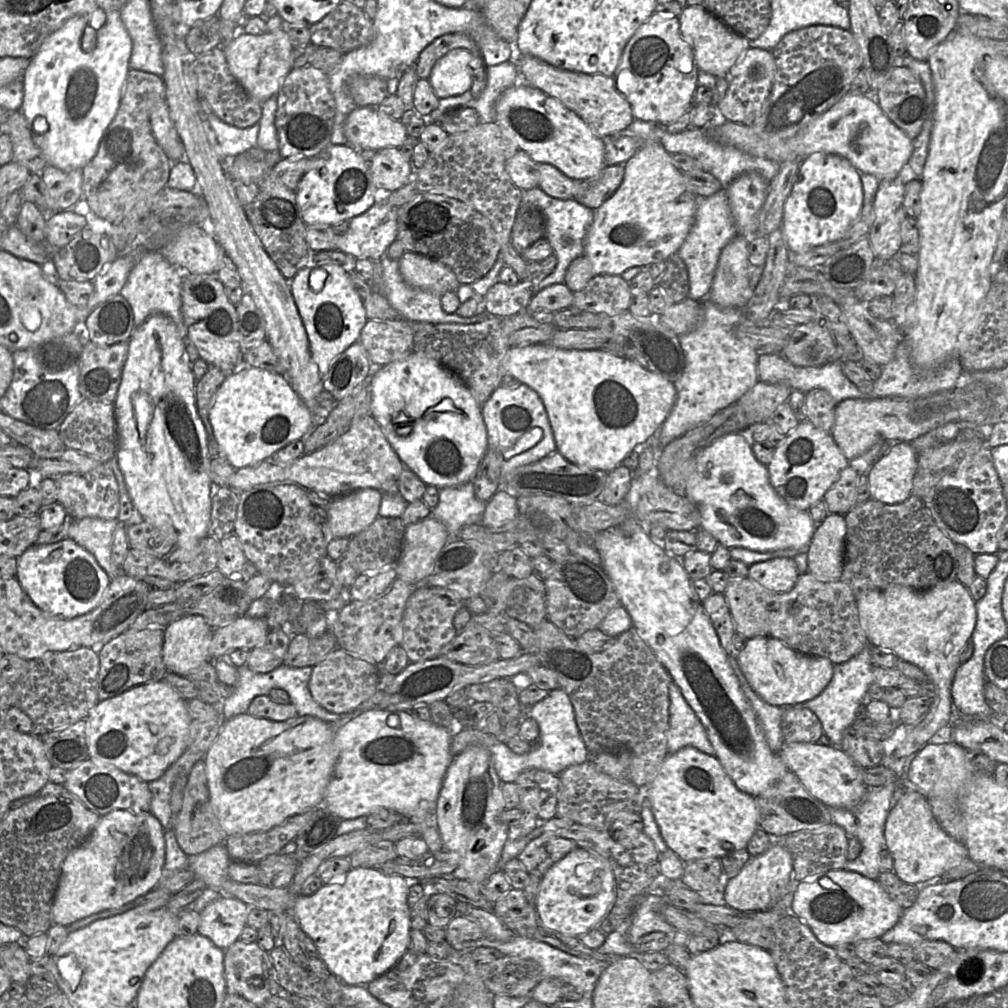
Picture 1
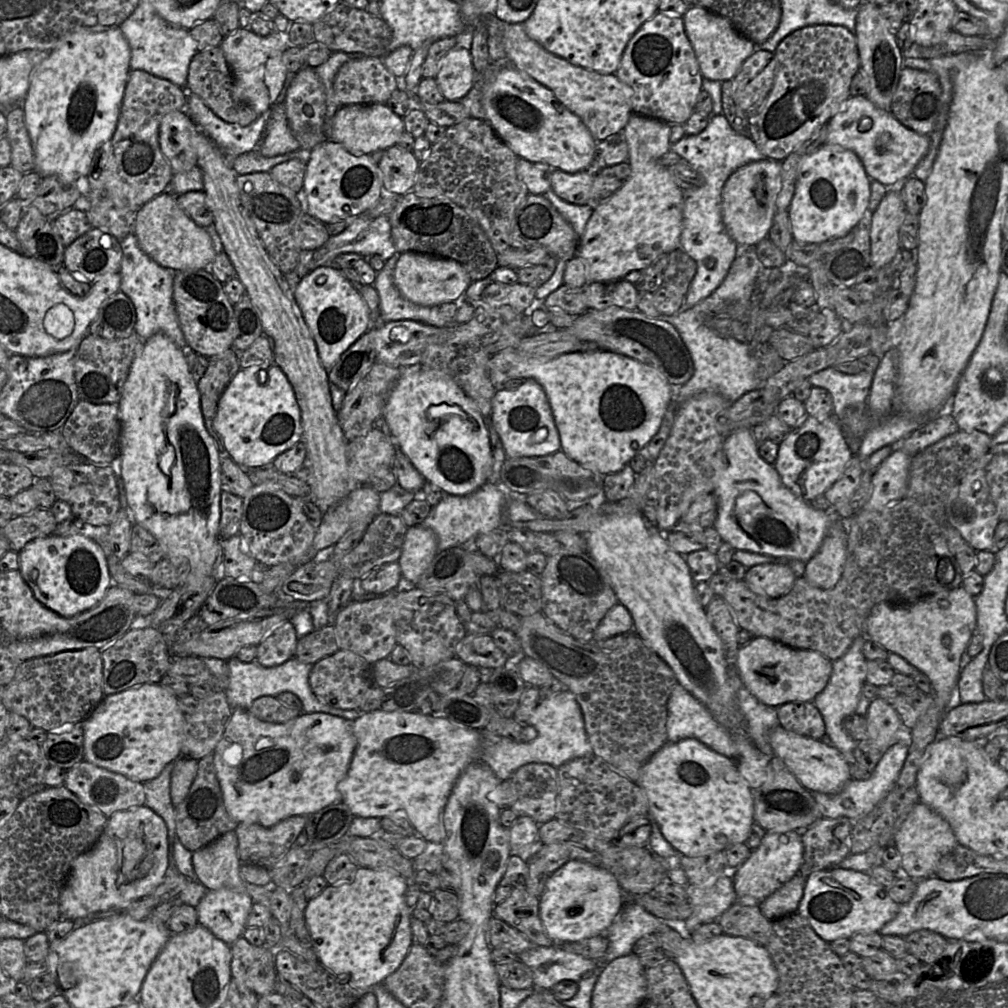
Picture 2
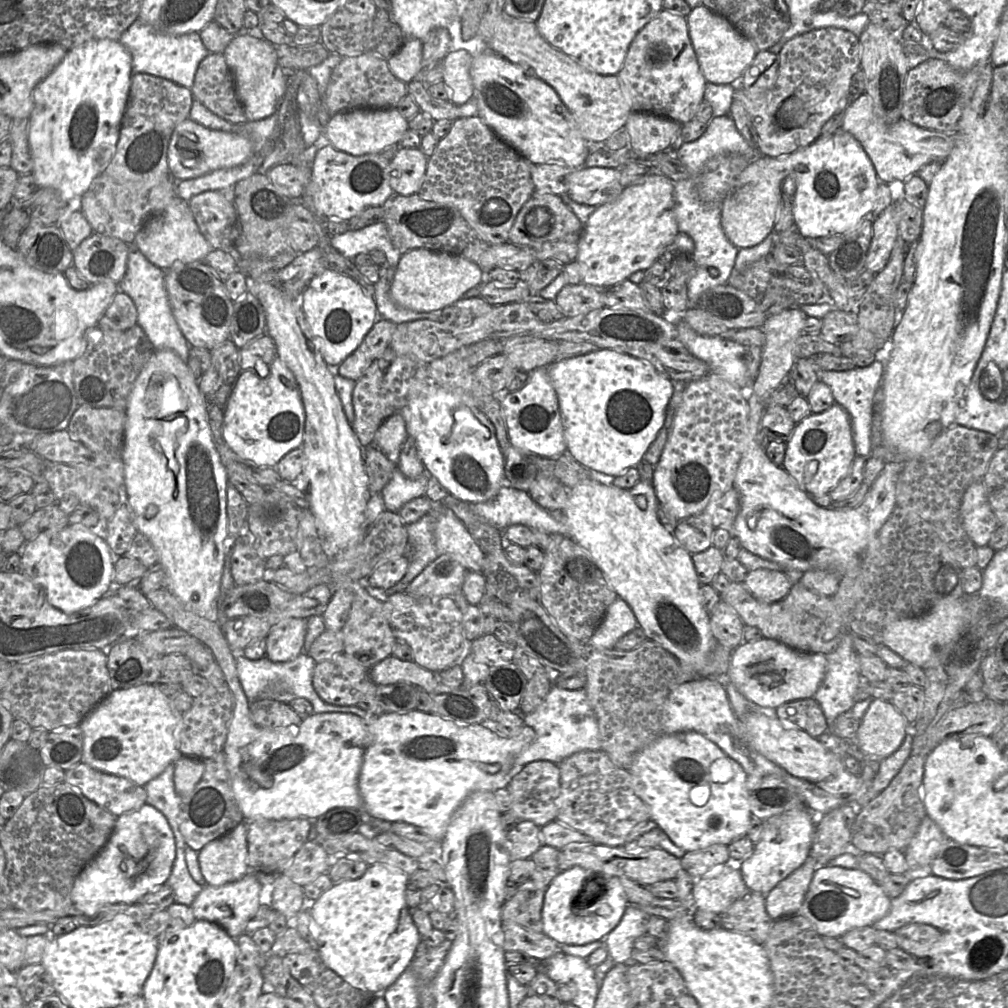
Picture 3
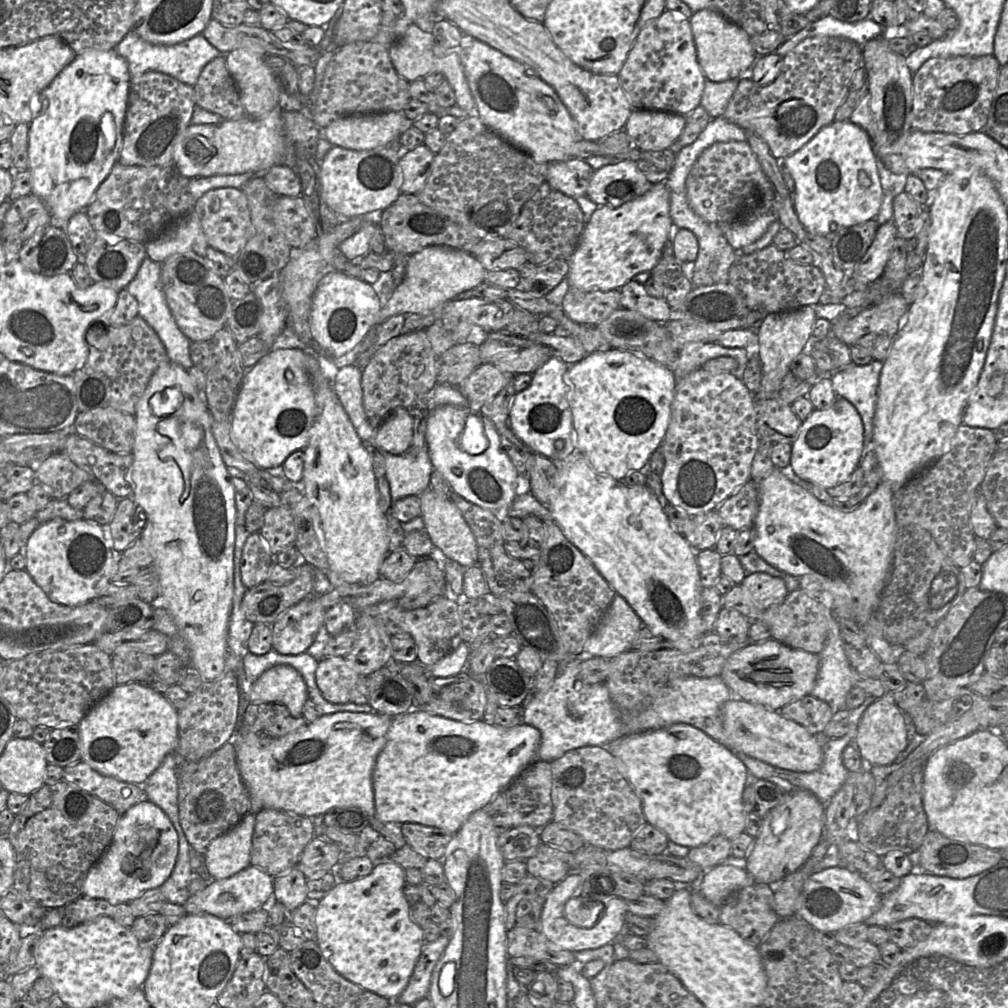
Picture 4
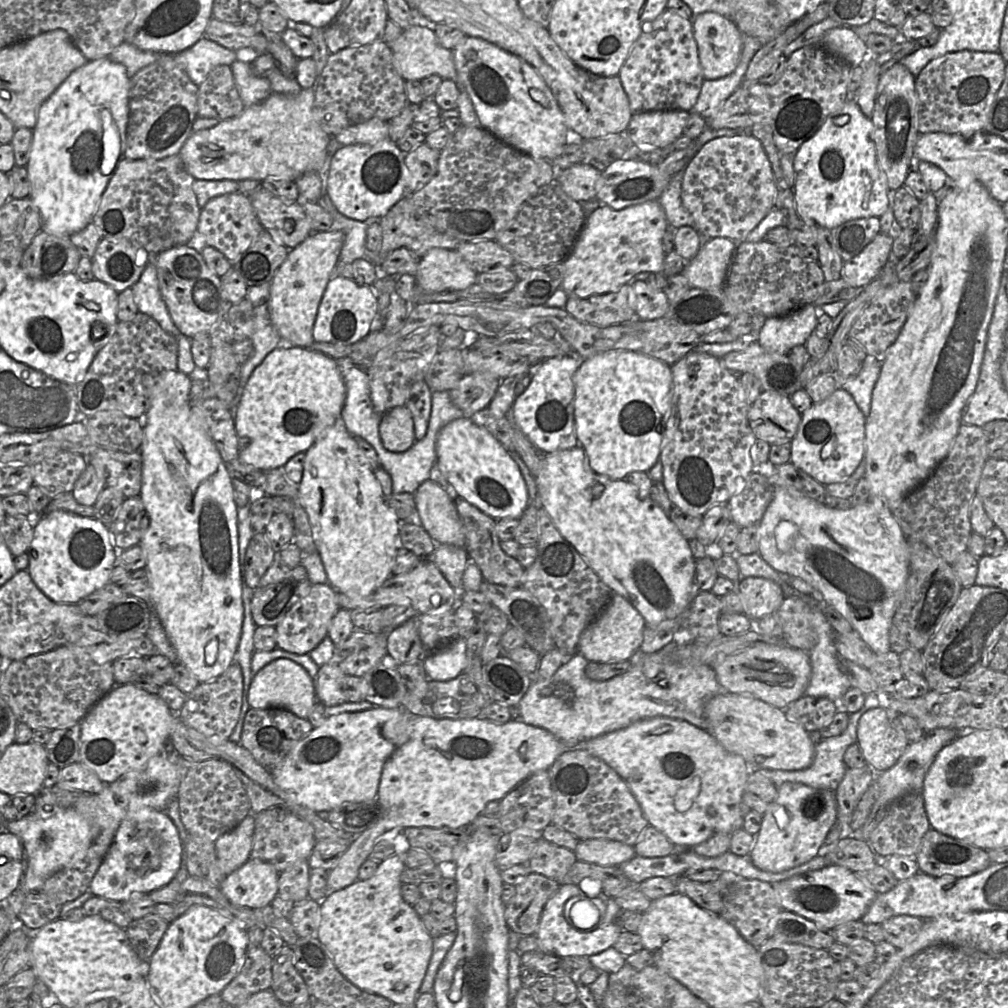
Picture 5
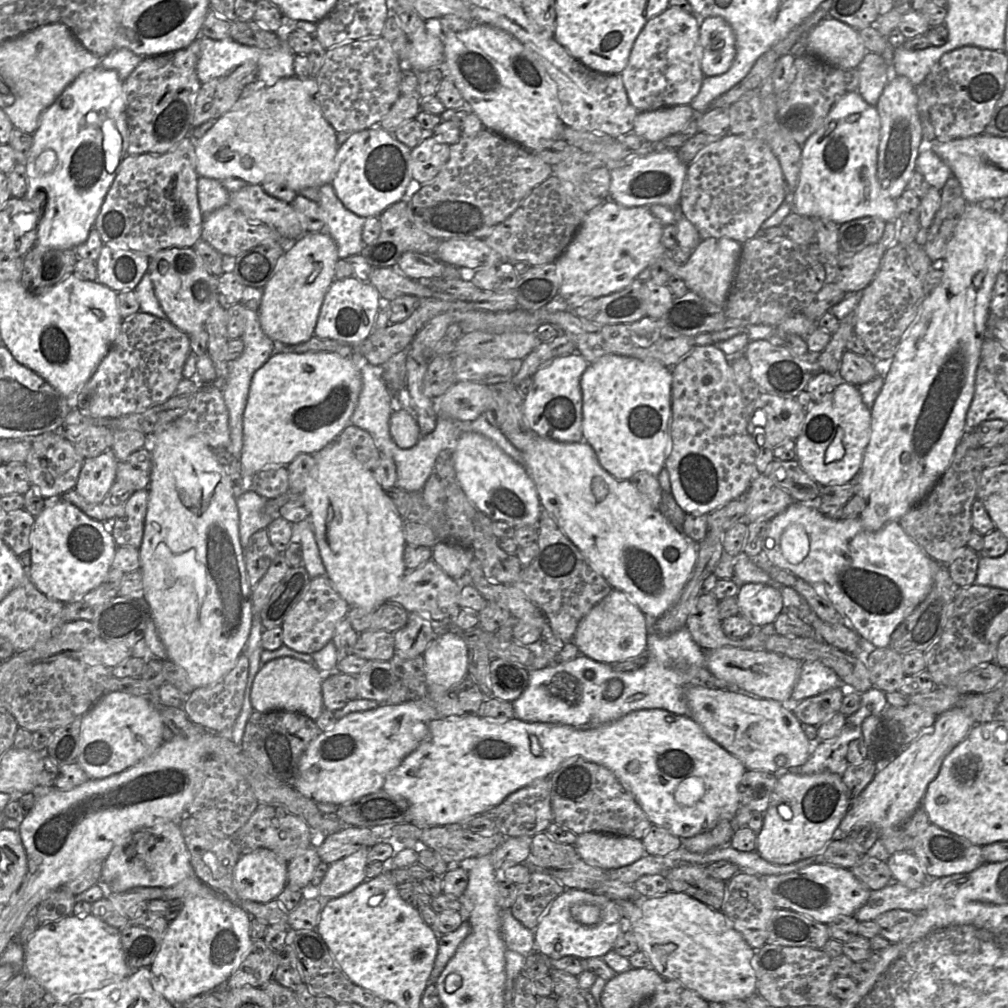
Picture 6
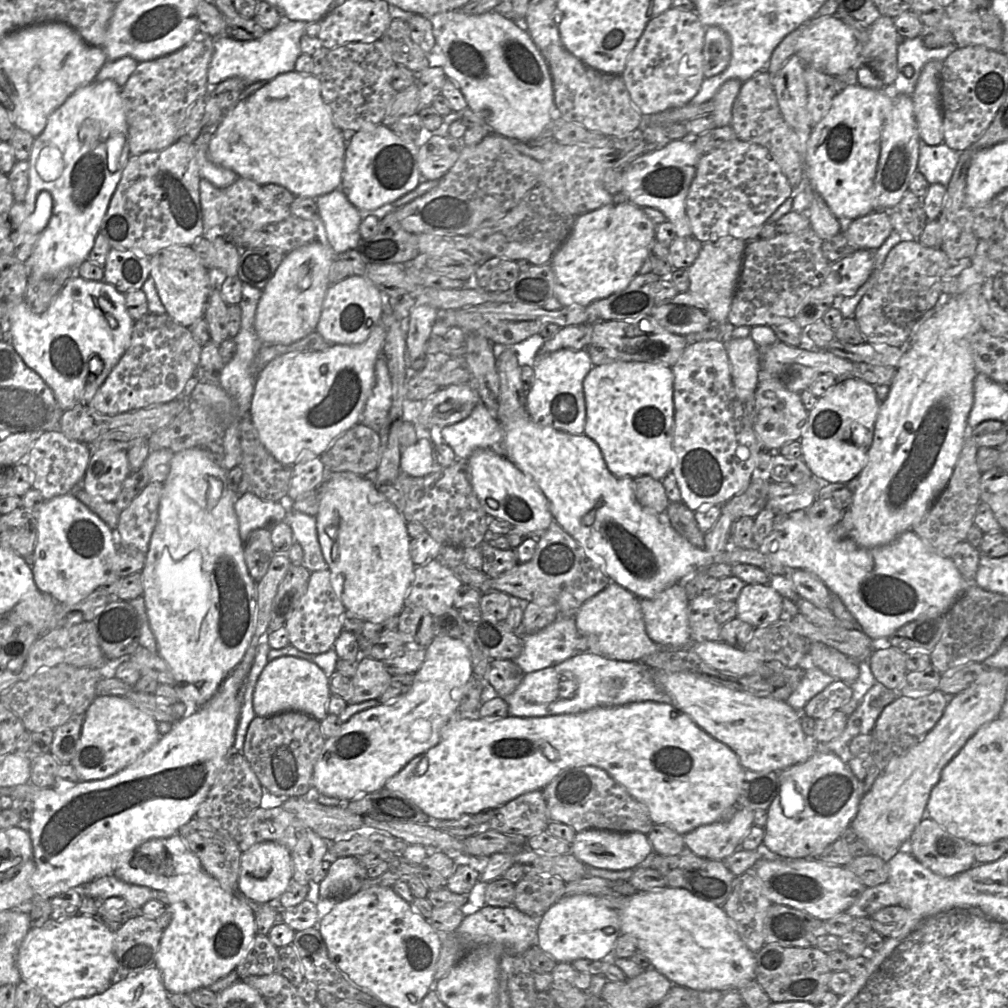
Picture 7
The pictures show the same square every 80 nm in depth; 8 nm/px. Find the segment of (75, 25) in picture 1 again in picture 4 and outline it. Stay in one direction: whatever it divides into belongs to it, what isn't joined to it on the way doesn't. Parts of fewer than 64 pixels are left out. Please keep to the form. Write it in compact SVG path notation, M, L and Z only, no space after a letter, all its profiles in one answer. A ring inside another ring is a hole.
M89 49L76 55L36 97L41 105L29 124L29 171L33 178L32 193L44 201L51 213L50 225L64 228L76 212L84 211L117 163L123 145L130 82L128 63L116 50Z

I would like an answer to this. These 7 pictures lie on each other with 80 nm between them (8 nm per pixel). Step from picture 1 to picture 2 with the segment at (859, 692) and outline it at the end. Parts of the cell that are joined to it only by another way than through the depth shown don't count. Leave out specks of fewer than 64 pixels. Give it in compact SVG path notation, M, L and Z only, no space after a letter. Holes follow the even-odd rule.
M865 635L858 636L840 658L832 662L833 669L827 686L813 700L814 705L820 711L824 723L825 734L827 734L831 742L823 742L827 746L837 748L846 760L855 763L852 757L857 741L851 738L843 728L843 720L848 715L855 713L857 705L861 699L860 692L863 684L866 682L867 675L867 659L863 654L863 646L867 637Z

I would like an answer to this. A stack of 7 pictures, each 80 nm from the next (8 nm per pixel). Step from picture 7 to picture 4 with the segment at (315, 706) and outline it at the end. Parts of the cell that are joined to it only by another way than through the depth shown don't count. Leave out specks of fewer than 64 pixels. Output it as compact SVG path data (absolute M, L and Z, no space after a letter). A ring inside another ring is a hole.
M277 665L266 670L252 684L250 702L282 704L291 715L300 717L308 692L301 674L289 665Z

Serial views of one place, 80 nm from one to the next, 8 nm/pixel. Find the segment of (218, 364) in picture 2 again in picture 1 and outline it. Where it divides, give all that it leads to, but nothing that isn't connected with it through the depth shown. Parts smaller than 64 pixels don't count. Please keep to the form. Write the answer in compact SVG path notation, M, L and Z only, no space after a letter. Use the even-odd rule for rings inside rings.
M209 365L206 373L195 383L196 408L207 432L208 448L211 459L217 456L223 456L223 454L218 447L209 421L209 410L218 388L230 374L232 374L231 370L225 370L215 365Z

